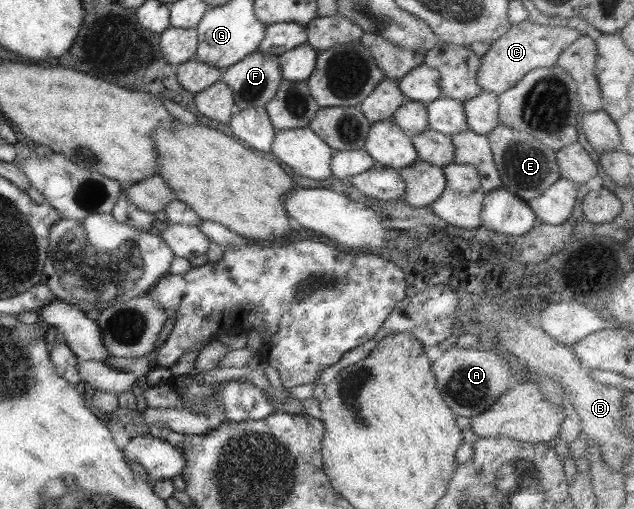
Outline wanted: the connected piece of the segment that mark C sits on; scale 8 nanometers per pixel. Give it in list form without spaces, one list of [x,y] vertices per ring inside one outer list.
[[[528,19],[511,26],[488,48],[488,51],[480,58],[480,65],[476,74],[477,84],[482,91],[490,93],[502,93],[510,89],[524,77],[525,73],[536,68],[552,67],[555,65],[558,54],[564,51],[579,35],[568,25],[538,25]]]

